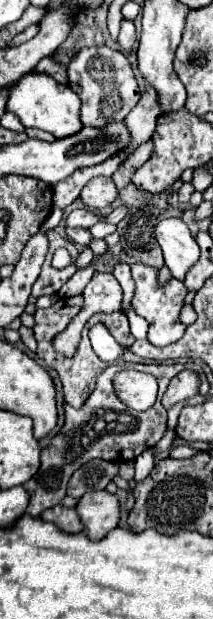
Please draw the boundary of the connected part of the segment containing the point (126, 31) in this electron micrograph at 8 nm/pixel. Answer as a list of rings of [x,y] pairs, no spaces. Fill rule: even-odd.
[[[123,20],[121,22],[121,30],[119,30],[119,38],[117,38],[119,46],[123,50],[133,50],[135,42],[137,42],[137,30],[135,30],[135,24],[129,22],[129,20]]]

